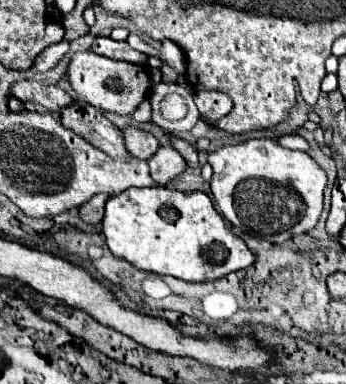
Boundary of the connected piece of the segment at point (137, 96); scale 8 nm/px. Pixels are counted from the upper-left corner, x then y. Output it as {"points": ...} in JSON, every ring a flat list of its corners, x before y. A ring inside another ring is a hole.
{"points":[[94,51,76,53,68,67,68,79,72,89,76,91,78,99,116,115,132,115,138,105,150,97,152,81,150,81,150,67,140,63,116,61]]}

